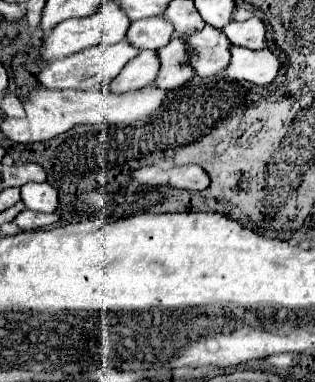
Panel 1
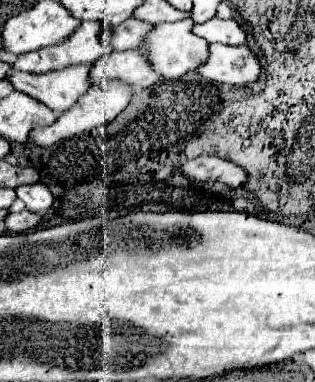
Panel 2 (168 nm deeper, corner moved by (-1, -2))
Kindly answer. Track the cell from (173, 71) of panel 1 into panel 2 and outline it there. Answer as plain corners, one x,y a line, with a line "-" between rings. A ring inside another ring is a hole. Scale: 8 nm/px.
108,51
102,59
98,59
90,69
90,85
102,87
102,83
124,81
134,91
146,89
156,83
158,77
144,55
144,51

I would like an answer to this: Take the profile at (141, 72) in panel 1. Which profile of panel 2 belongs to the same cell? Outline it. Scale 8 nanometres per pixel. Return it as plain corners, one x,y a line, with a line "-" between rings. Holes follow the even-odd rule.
116,81
116,83
110,83
110,85
104,85
104,87
90,87
78,101
72,109
64,111
52,125
46,125
46,127
36,127
32,133
30,133
30,143
38,145
38,147
50,147
54,145
56,141
60,139
68,139
68,137
74,137
76,133
82,133
82,131
88,131
88,129
94,129
98,125
104,125
108,121
112,121
120,111
124,111
124,107
130,103
130,97
132,97
132,91
126,83
122,81

